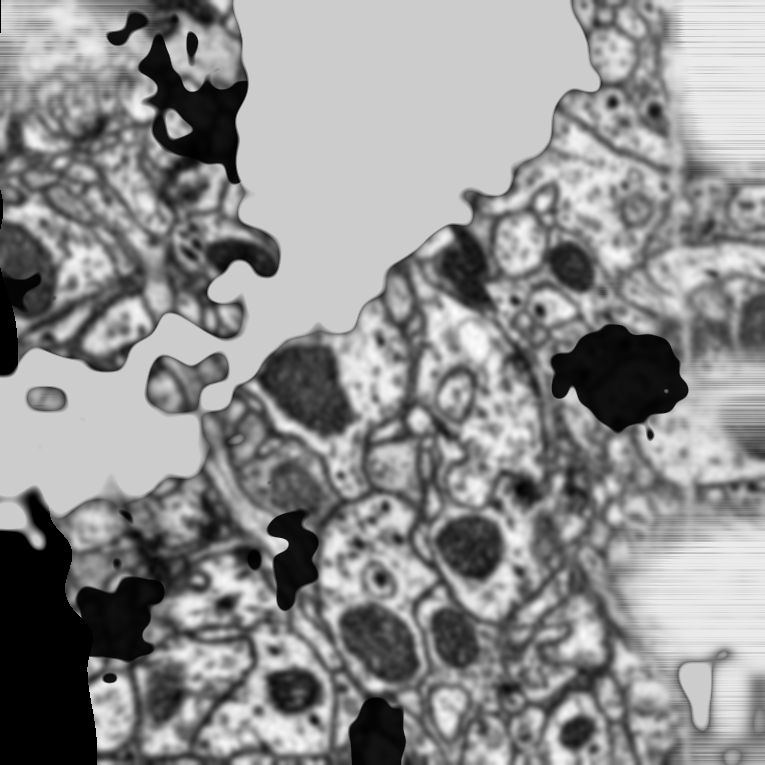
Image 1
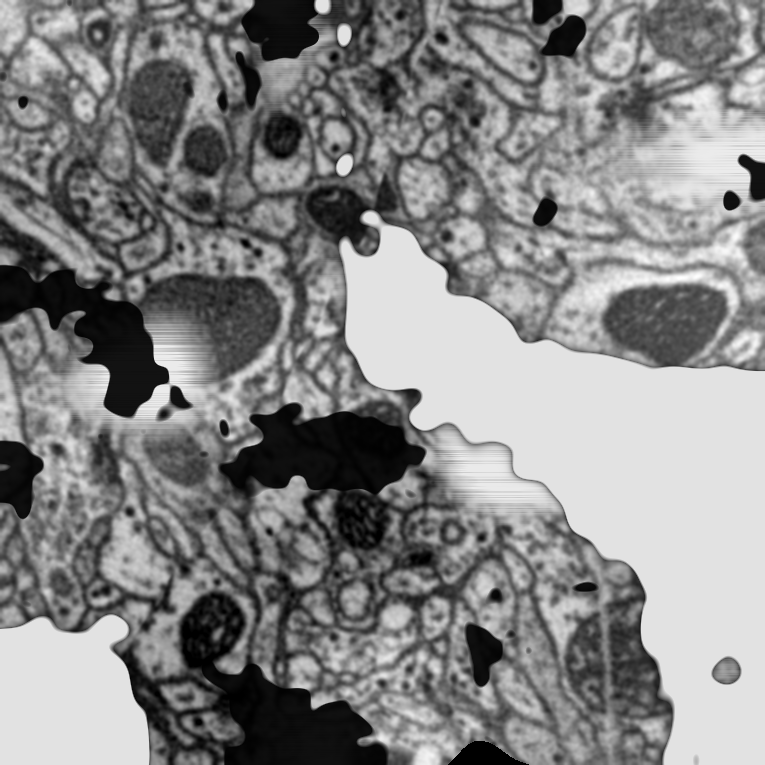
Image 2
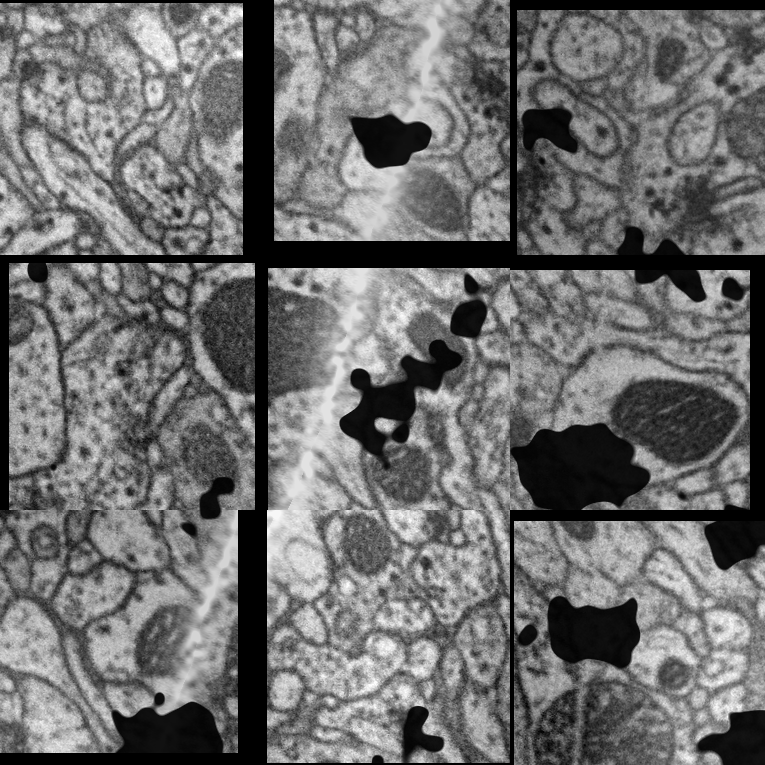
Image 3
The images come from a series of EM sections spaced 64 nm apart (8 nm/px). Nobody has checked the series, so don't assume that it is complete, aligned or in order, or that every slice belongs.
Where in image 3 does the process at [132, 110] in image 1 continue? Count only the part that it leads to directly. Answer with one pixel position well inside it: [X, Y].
[43, 21]

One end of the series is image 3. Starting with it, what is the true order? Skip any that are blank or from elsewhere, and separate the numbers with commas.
3, 2, 1

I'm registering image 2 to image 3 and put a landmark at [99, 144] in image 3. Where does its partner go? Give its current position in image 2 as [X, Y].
[40, 169]

